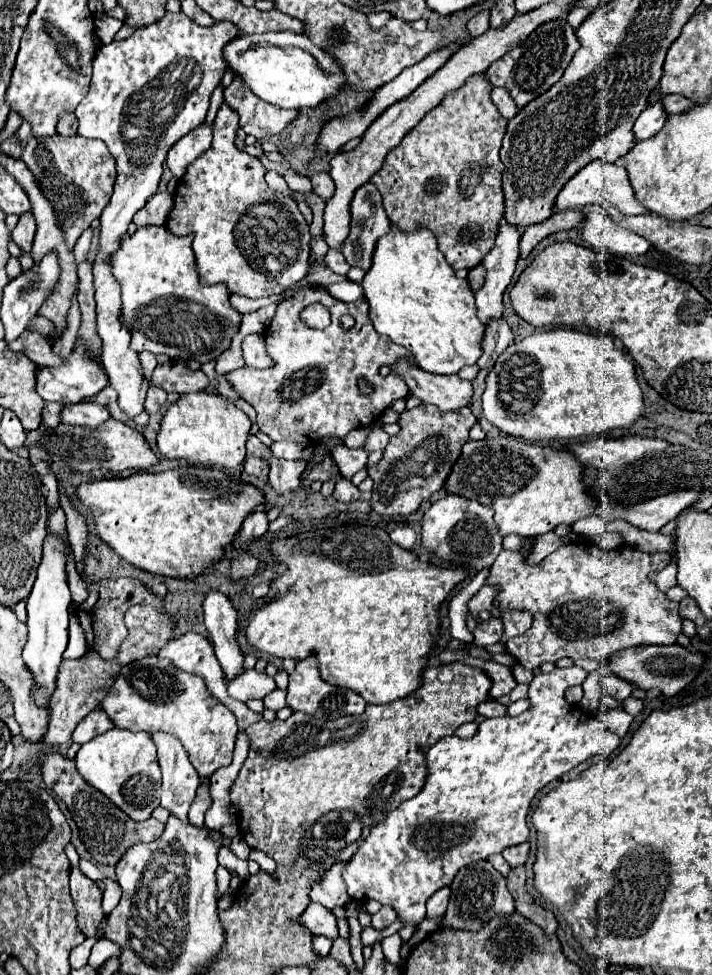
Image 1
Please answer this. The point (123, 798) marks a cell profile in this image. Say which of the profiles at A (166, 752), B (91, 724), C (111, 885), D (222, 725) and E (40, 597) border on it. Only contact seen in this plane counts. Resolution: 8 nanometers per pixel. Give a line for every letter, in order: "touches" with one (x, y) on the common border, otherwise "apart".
A: touches (160, 766)
B: touches (96, 736)
C: apart
D: touches (132, 731)
E: apart

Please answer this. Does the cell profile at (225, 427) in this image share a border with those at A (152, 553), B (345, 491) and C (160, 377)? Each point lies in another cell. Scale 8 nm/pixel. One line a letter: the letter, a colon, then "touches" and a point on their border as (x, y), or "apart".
A: touches (207, 467)
B: apart
C: touches (192, 392)

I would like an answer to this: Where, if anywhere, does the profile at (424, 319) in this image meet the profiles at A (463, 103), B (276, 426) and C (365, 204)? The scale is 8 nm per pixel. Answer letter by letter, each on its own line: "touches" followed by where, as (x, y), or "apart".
A: touches (435, 238)
B: touches (381, 333)
C: touches (375, 247)

